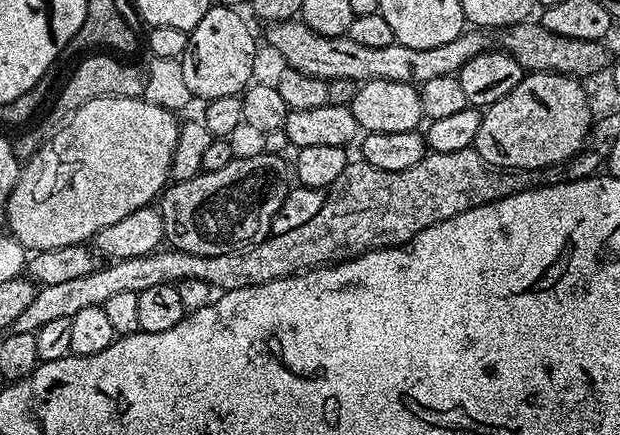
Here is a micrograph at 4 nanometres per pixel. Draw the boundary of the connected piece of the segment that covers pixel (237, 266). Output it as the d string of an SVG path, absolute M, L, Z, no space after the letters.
M472 146L458 152L426 153L419 165L402 171L375 169L363 161L350 161L343 173L328 188L325 204L311 221L291 229L288 233L270 234L262 243L255 243L244 251L226 255L192 255L172 249L158 249L152 255L119 259L98 266L95 273L63 281L59 285L41 287L37 296L18 317L18 331L36 333L47 321L58 317L72 319L79 309L99 307L115 293L131 293L151 289L151 285L182 283L184 279L198 279L210 288L222 292L243 289L267 281L282 279L334 261L351 259L378 247L399 247L414 239L423 229L439 221L455 218L472 207L487 205L497 199L514 195L528 187L550 187L562 180L585 179L602 166L603 155L597 151L582 150L572 159L539 171L510 171L490 167L484 157Z

